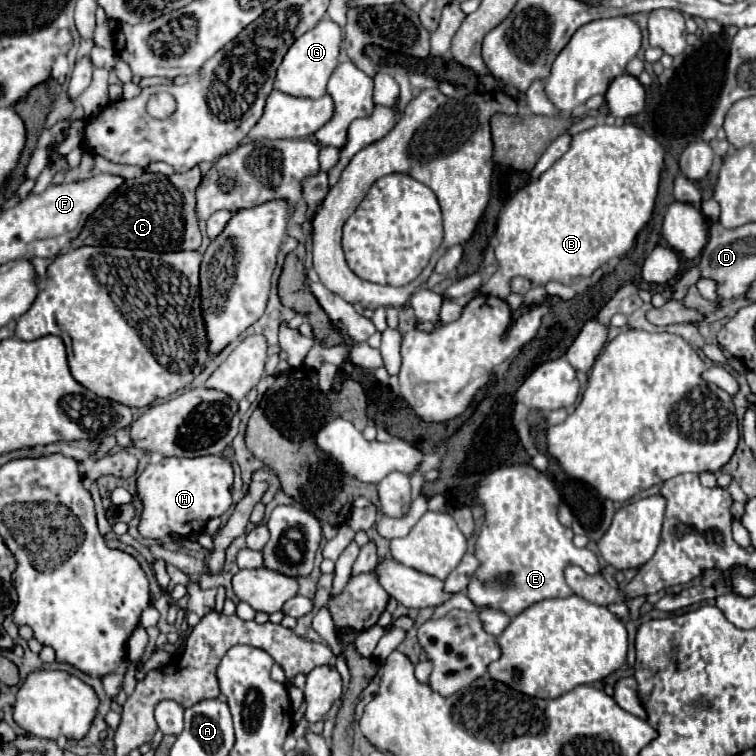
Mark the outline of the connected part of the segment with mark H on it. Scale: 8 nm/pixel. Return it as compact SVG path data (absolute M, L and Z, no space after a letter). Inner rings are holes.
M221 456L155 458L137 478L137 492L143 502L139 532L145 538L161 538L167 534L199 534L207 518L221 516L231 506L231 484L233 468Z

